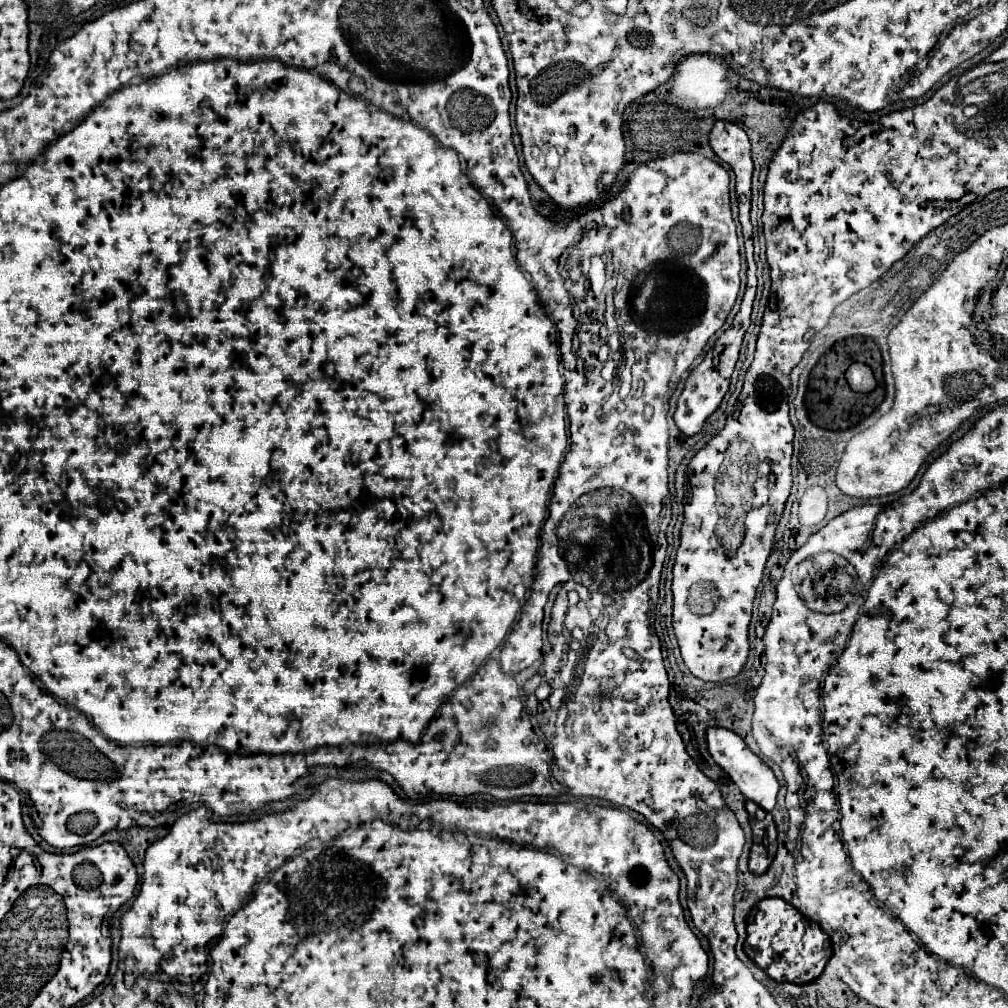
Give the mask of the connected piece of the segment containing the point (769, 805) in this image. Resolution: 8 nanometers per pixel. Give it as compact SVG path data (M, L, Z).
M709 728L707 730L707 748L709 748L713 760L731 776L731 780L737 784L737 788L743 792L745 798L753 800L767 812L773 810L775 798L779 792L779 782L777 782L773 770L757 754L753 754L747 748L743 738L739 738L735 732L731 732L727 728Z

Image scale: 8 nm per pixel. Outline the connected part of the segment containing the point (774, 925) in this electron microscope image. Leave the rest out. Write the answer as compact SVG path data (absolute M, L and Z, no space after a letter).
M779 898L761 900L747 918L745 954L777 982L809 984L823 972L829 960L829 936L821 926Z

